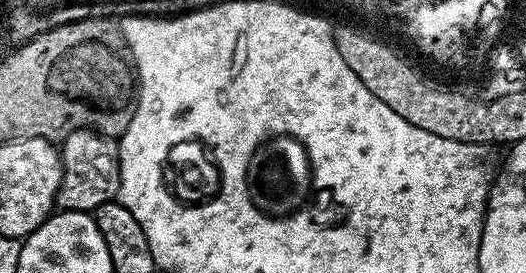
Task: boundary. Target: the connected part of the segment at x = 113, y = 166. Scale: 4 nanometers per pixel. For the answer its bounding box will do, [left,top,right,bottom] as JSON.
[56,130,121,212]

